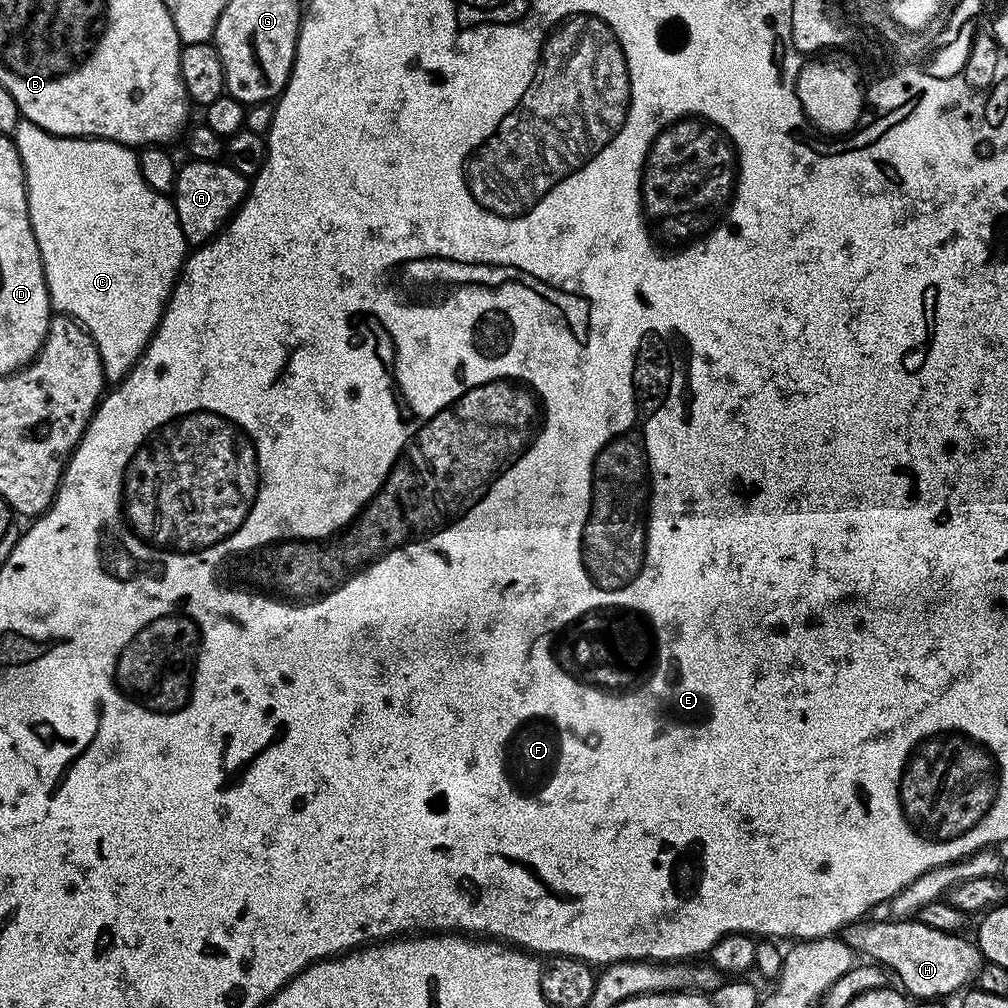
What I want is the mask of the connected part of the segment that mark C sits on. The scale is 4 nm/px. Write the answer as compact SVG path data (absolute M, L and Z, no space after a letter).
M27 122L17 124L14 143L24 168L28 217L44 263L53 309L84 325L98 346L105 381L119 382L140 361L140 355L160 325L172 288L180 278L180 270L190 251L178 222L176 205L142 178L140 157L127 144L51 136Z

